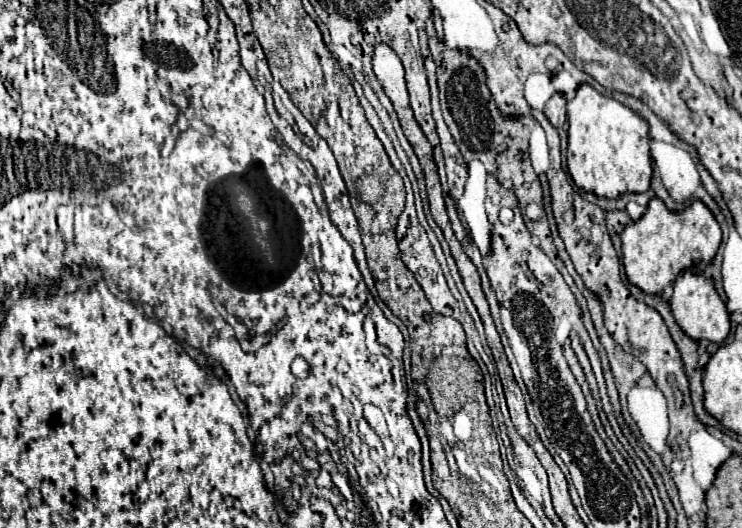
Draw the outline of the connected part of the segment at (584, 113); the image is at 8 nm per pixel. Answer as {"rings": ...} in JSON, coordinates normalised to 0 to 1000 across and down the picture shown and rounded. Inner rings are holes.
{"rings":[[[782,159],[776,182],[765,193],[765,322],[779,356],[801,364],[814,375],[833,375],[844,364],[871,364],[879,341],[879,299],[876,299],[876,258],[873,231],[852,205],[836,197],[822,182],[811,182],[795,159]]]}

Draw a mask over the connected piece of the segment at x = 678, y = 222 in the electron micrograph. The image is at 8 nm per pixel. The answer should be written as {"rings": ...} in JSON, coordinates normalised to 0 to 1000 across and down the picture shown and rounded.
{"rings":[[[879,375],[863,417],[849,420],[838,439],[841,511],[852,538],[873,557],[892,557],[911,523],[938,504],[949,511],[973,458],[973,432],[946,379],[935,379],[919,402],[903,402],[889,375]]]}

